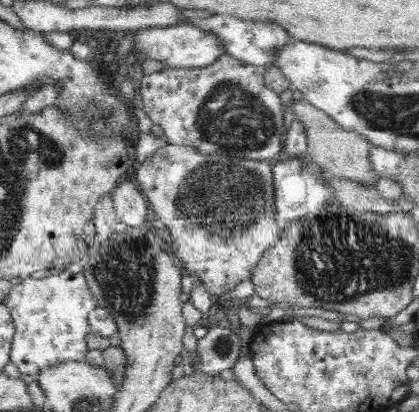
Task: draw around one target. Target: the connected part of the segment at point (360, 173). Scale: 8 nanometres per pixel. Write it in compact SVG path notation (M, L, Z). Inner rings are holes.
M303 98L295 104L293 104L292 112L295 115L295 118L301 119L305 125L307 125L307 138L309 142L307 144L306 156L309 159L316 162L320 165L320 168L325 172L329 171L333 176L338 178L345 178L364 186L365 188L376 188L379 178L382 178L381 174L373 167L371 158L370 158L370 146L372 145L364 136L357 134L356 132L351 132L345 130L335 119L331 118L326 112L323 112L321 109L316 106L311 105L309 102L303 100Z

